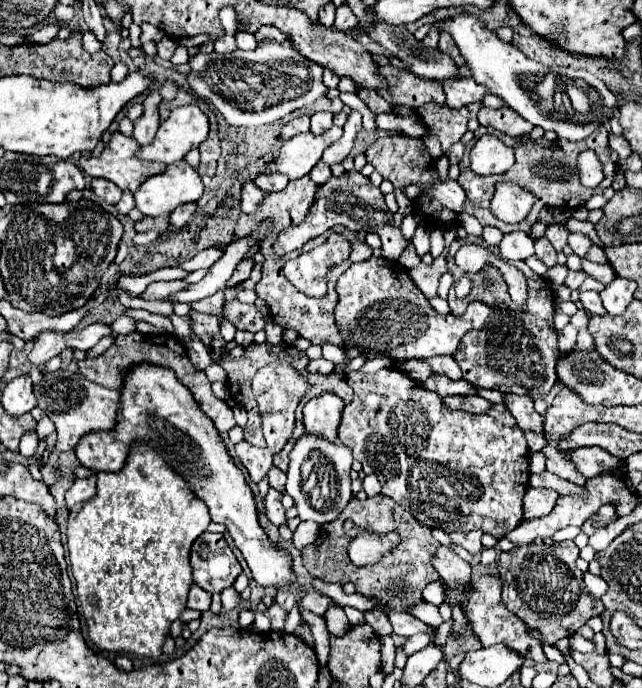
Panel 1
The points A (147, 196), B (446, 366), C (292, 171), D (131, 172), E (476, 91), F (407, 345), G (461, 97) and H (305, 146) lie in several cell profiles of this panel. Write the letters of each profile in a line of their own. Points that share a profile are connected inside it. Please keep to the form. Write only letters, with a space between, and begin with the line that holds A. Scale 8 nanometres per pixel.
A
B
C H
D
E G
F

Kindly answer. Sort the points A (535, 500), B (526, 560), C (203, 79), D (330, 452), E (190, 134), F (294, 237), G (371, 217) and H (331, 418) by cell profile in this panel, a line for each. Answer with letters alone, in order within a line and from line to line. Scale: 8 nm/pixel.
A
B
C
D
E
F G
H

